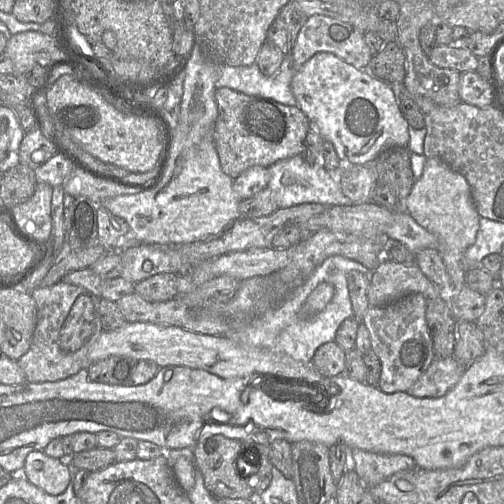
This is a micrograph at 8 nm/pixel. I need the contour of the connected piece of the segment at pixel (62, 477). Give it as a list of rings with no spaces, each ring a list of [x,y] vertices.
[[[32,451],[26,459],[21,474],[33,485],[50,495],[63,493],[71,480],[71,465],[67,457],[53,458],[44,451]]]

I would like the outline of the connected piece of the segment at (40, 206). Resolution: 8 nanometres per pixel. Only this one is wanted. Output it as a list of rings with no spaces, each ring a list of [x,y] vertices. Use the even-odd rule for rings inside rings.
[[[37,182],[33,195],[25,202],[12,208],[16,223],[28,233],[44,250],[51,235],[51,199],[50,185]]]

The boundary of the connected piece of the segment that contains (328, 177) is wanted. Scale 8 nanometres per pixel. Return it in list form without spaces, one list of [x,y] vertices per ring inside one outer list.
[[[301,155],[280,160],[268,167],[270,179],[267,187],[273,193],[278,208],[292,207],[303,203],[319,203],[325,205],[351,205],[350,199],[344,195],[337,177],[322,164],[309,164]]]

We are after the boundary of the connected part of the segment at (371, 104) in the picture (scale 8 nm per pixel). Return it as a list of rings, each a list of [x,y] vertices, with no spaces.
[[[329,52],[313,55],[290,83],[298,107],[324,140],[330,141],[343,164],[373,163],[385,149],[407,147],[409,125],[390,84],[372,77]]]

